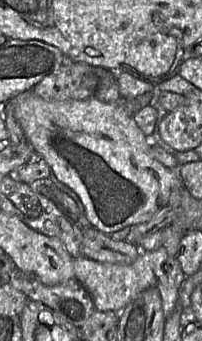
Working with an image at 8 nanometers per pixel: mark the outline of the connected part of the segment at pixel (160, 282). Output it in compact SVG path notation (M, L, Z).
M164 246L153 251L140 252L140 256L130 265L100 263L85 256L74 259L75 279L91 295L95 310L121 312L145 289L156 287L161 295L162 308L168 318L179 306L179 290L168 280L165 263L169 255Z

